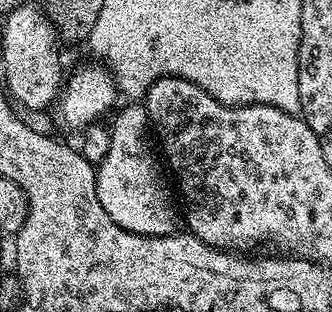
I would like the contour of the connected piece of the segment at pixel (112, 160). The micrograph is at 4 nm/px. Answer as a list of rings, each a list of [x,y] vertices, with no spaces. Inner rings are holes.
[[[140,103],[119,109],[110,121],[110,151],[106,151],[106,159],[100,161],[96,170],[98,199],[102,207],[106,207],[106,215],[110,215],[118,227],[126,227],[126,231],[134,231],[143,237],[167,237],[177,232],[178,209],[176,213],[168,185],[164,182],[165,170],[150,136],[148,113]]]

